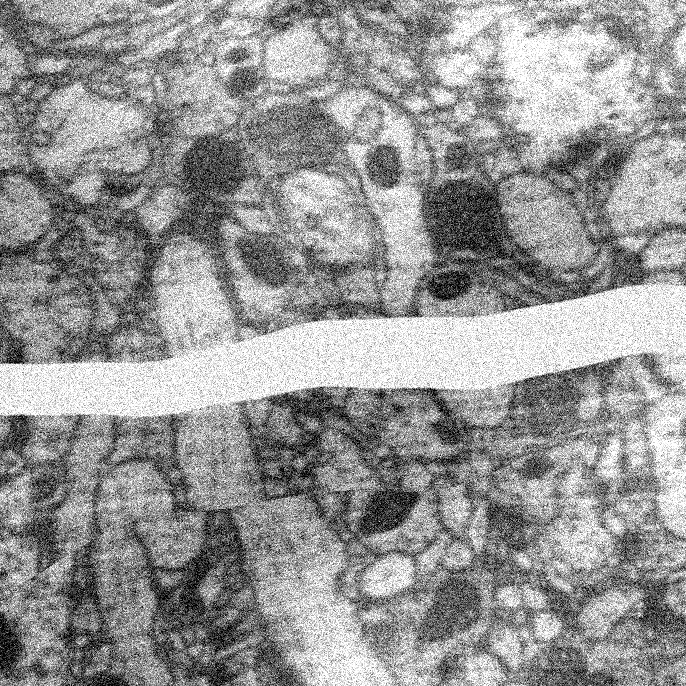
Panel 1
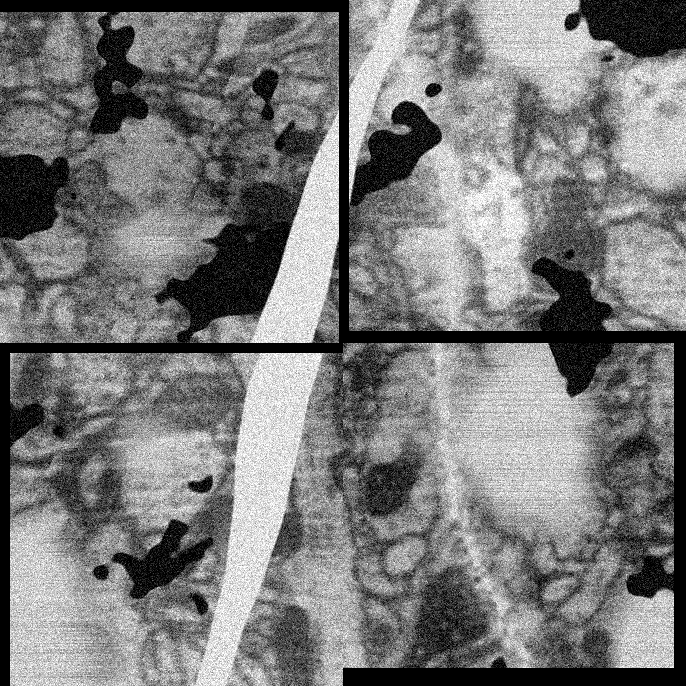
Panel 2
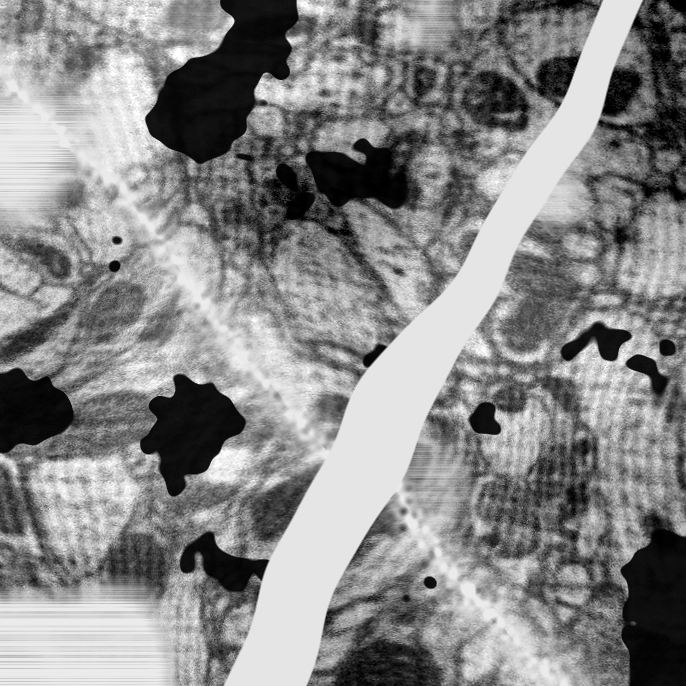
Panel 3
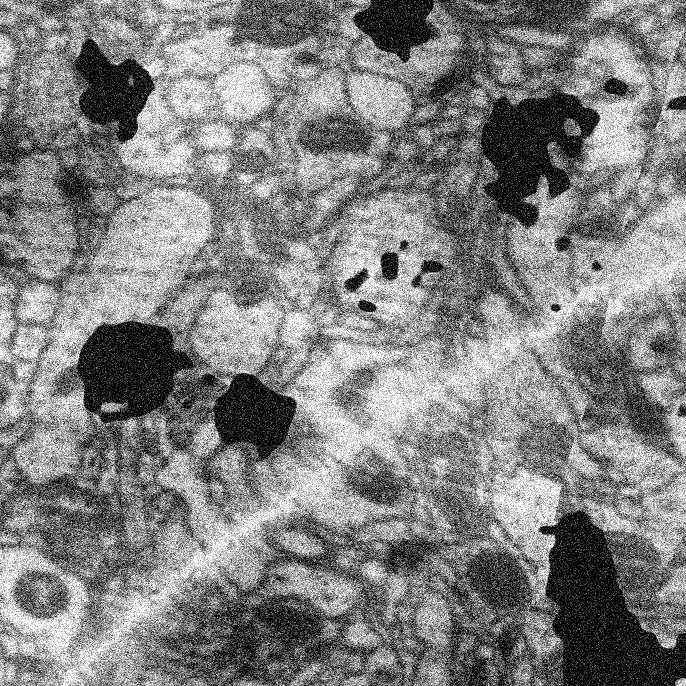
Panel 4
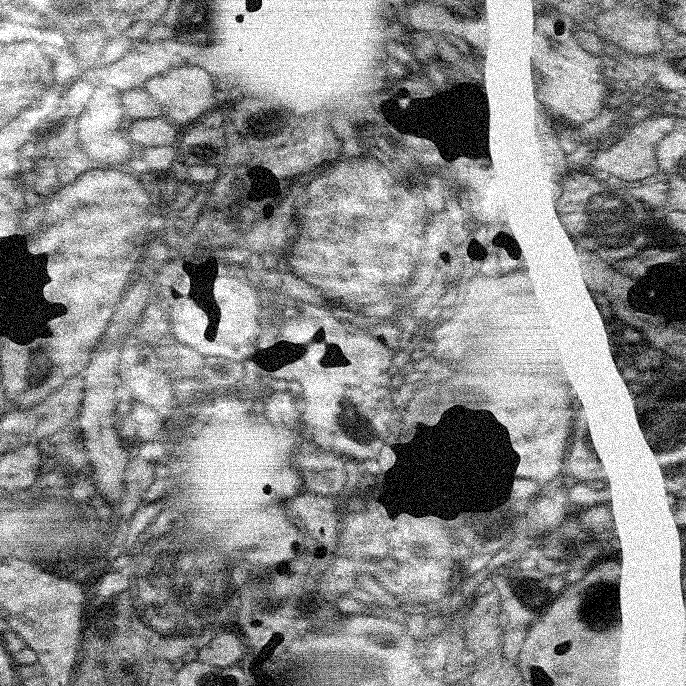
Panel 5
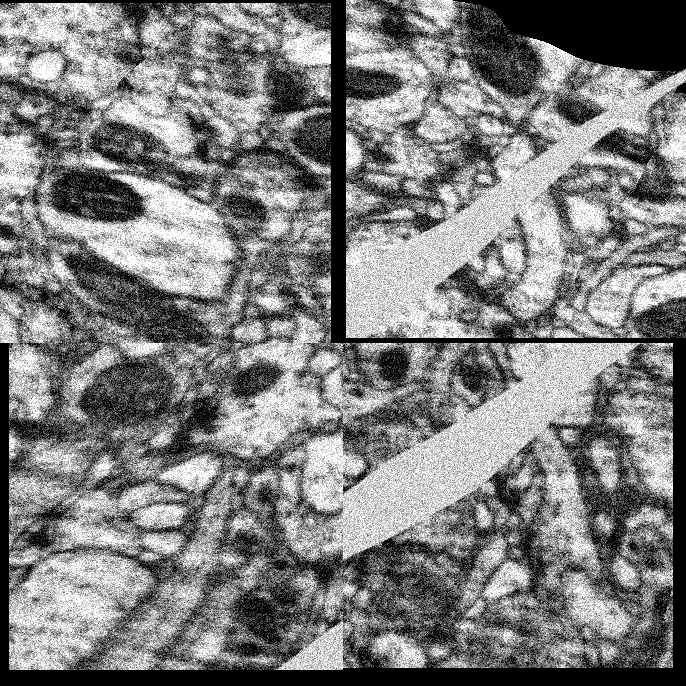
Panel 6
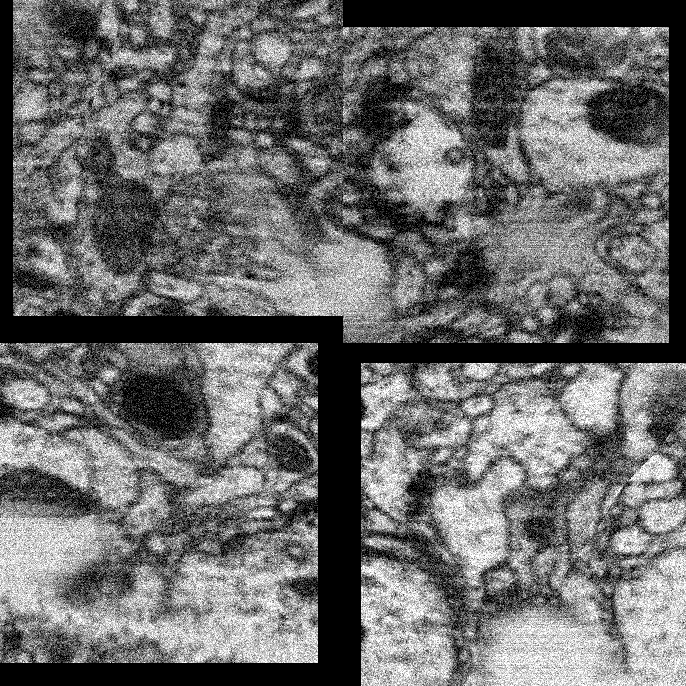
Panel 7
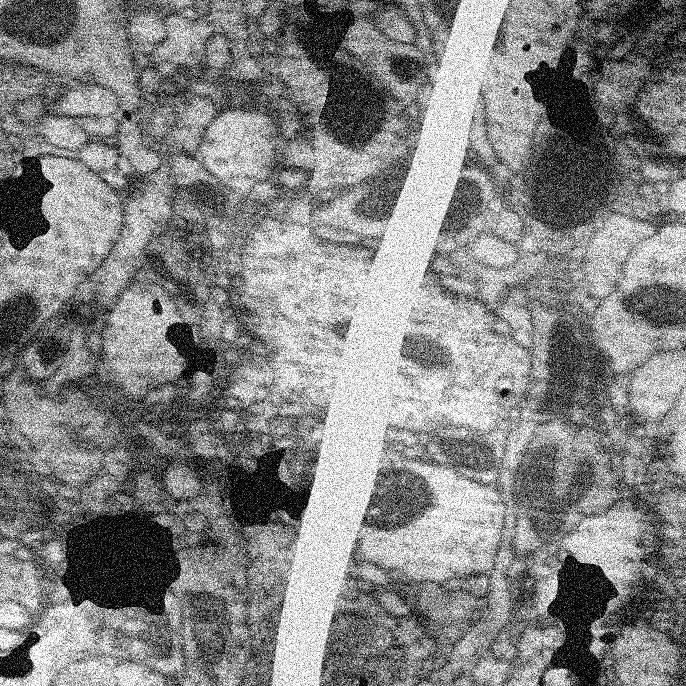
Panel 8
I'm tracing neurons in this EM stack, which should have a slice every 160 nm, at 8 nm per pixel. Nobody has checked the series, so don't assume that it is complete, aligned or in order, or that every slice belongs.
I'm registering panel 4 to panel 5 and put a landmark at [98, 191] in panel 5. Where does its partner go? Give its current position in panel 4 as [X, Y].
[155, 205]

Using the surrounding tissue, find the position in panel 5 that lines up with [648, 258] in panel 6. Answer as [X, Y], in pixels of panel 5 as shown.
[663, 111]

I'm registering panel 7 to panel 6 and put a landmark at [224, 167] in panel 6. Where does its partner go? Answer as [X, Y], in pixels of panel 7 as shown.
[509, 40]

